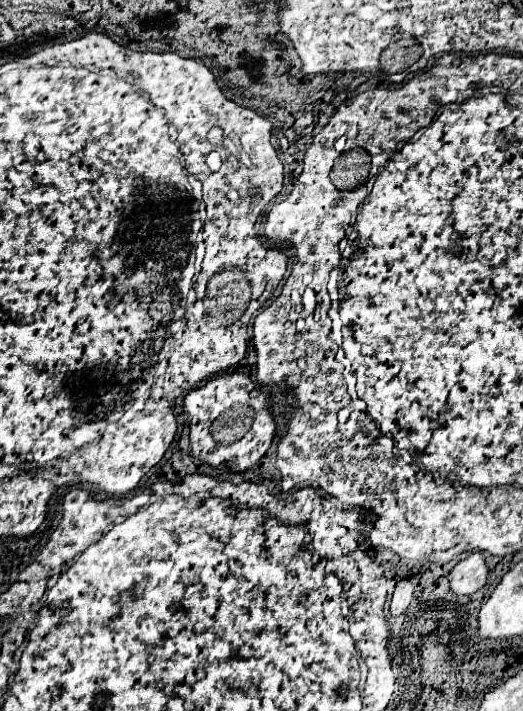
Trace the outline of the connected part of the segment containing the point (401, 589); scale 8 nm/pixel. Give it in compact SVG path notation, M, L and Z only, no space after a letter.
M402 580L396 584L392 602L390 602L390 614L400 616L413 600L414 586L408 580Z

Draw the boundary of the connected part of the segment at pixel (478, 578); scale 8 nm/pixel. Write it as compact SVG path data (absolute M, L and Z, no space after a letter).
M480 552L468 554L448 574L450 590L454 594L474 594L486 584L486 578L488 578L488 568Z

